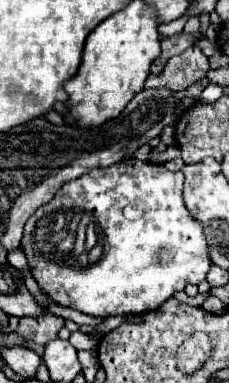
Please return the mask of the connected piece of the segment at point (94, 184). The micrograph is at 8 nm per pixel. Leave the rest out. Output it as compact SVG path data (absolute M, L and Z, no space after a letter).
M137 158L122 160L119 164L113 164L109 168L105 168L105 170L89 170L89 174L83 174L83 178L75 178L71 182L65 182L65 186L61 186L61 190L57 190L57 194L53 196L53 200L47 202L45 206L39 206L39 210L35 210L35 214L27 220L25 232L23 232L21 250L27 256L27 262L31 266L33 278L37 280L37 284L41 286L41 290L51 300L55 300L61 306L69 306L69 308L75 308L75 310L85 312L89 316L95 316L95 318L123 316L123 314L131 314L131 312L157 310L175 292L185 290L187 284L199 284L199 282L203 282L205 276L207 276L207 272L209 272L209 268L213 266L213 262L209 258L207 238L203 234L203 224L197 222L189 214L189 210L187 210L187 206L183 202L183 174L181 172L169 172L163 164L141 162Z

